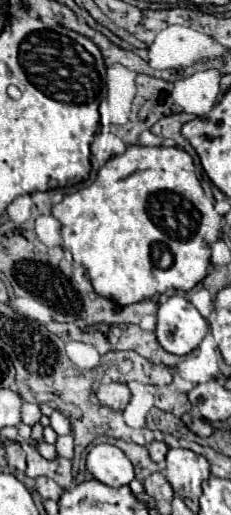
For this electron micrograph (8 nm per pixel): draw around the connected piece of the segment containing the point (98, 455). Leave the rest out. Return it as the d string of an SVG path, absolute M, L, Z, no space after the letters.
M98 444L88 452L86 458L88 472L106 486L126 486L134 480L134 468L128 456L110 444Z

